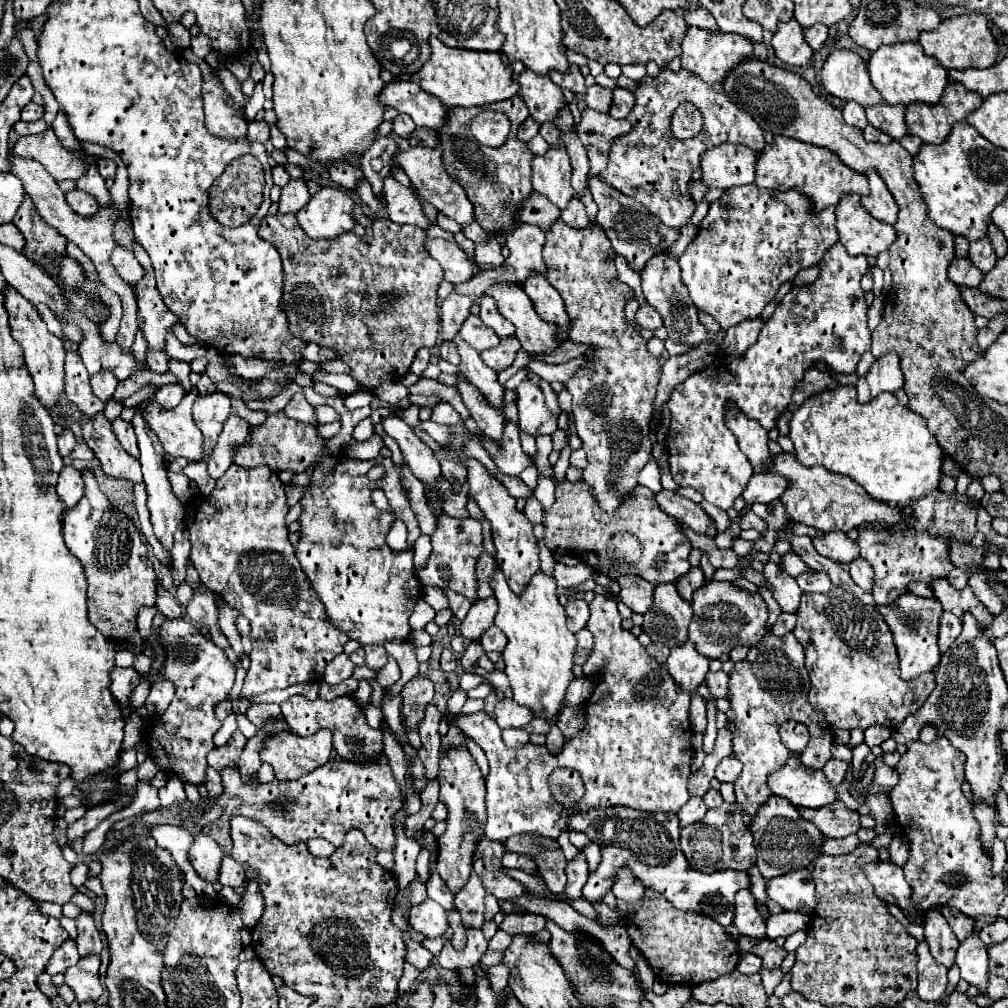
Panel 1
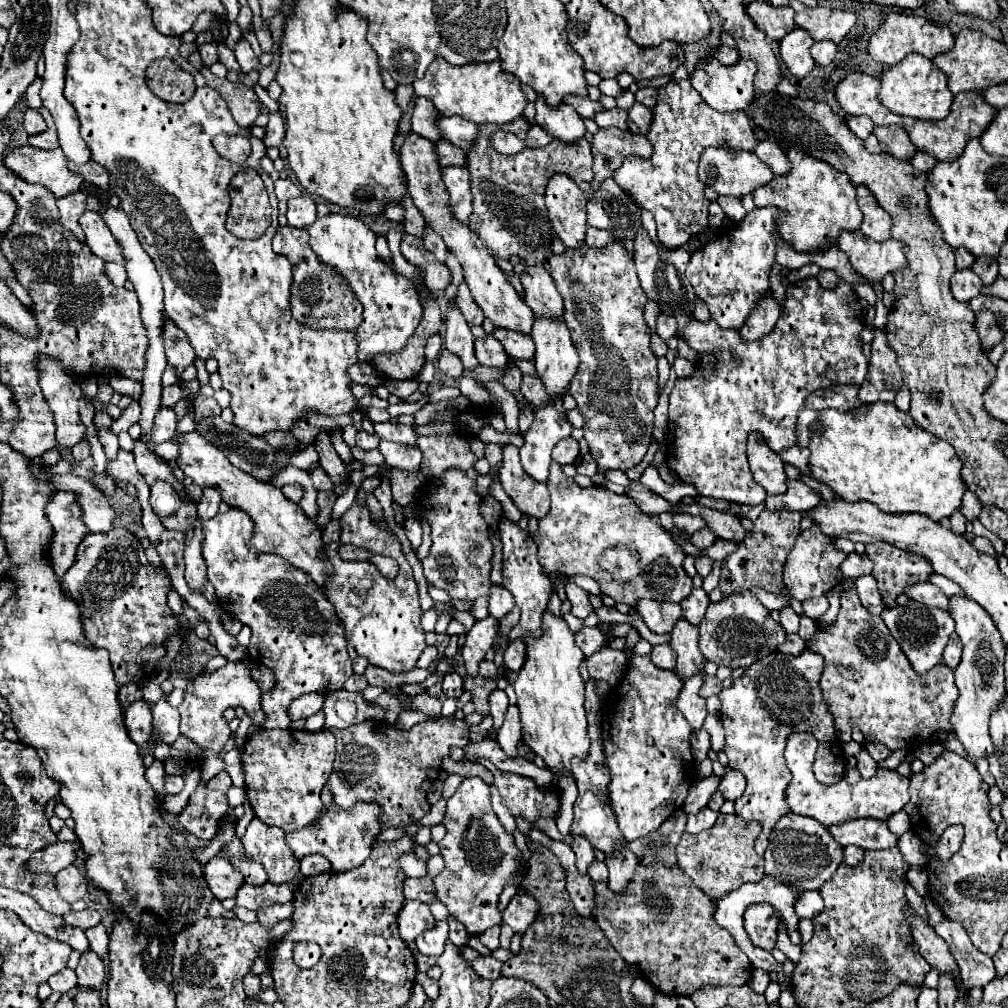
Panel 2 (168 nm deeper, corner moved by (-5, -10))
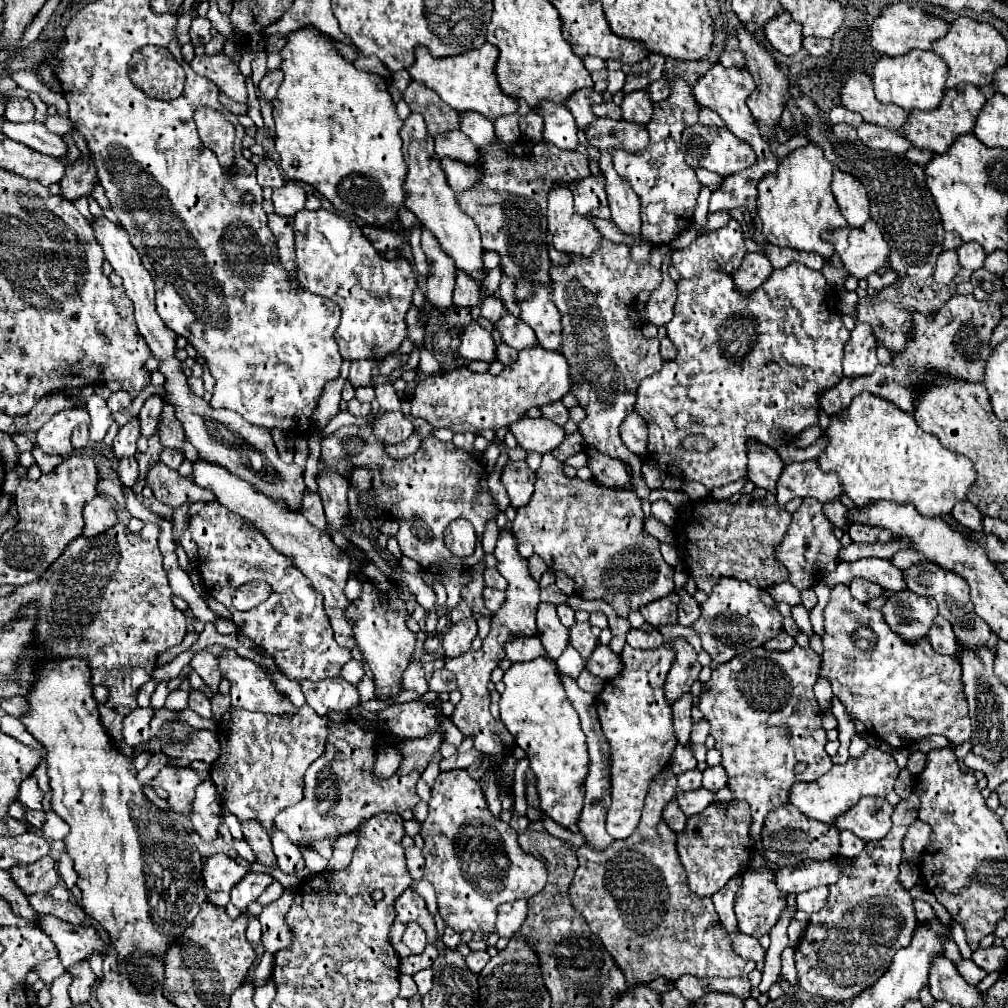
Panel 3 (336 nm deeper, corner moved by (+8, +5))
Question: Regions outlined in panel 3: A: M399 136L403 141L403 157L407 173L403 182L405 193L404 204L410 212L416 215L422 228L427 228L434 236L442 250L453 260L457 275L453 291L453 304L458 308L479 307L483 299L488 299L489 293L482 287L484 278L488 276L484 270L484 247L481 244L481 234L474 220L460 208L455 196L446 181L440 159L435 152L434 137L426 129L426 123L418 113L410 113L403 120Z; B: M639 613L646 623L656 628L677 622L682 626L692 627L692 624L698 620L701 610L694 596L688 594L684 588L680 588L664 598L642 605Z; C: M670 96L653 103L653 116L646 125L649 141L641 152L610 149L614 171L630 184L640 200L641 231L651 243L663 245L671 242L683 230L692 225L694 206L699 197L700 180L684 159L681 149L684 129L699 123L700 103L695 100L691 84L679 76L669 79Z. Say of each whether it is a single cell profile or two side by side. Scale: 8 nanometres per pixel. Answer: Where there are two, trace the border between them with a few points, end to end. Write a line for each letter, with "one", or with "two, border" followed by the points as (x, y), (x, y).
A: two, border (457, 271), (461, 270), (467, 273), (478, 283), (482, 299)
B: two, border (675, 591), (679, 597), (676, 609), (677, 621)
C: one

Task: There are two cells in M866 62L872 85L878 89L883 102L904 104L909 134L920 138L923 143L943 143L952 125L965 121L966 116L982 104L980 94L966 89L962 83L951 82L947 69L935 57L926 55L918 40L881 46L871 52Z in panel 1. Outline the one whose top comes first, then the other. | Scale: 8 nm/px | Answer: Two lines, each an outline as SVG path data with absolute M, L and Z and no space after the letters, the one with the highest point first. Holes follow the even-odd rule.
M918 40L881 46L877 51L871 52L866 62L872 85L878 89L883 102L890 105L906 106L913 101L934 105L950 81L947 69L935 57L926 55Z
M949 81L941 93L940 100L934 105L928 105L921 101L913 101L905 106L905 123L909 134L920 138L923 143L943 143L949 135L952 125L965 121L968 114L980 107L982 100L983 97L980 94L966 89L962 83Z

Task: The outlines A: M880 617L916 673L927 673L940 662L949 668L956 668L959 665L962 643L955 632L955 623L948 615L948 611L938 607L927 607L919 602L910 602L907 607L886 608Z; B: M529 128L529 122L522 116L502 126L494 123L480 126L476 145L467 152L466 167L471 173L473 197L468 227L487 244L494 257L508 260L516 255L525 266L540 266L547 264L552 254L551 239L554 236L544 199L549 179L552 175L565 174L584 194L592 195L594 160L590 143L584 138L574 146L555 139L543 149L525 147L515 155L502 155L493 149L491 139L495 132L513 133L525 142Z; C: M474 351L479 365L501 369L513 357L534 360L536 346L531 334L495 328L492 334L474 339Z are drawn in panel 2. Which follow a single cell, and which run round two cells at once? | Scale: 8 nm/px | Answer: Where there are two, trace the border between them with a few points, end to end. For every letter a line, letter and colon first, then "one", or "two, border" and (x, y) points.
A: two, border (954, 632), (949, 636), (942, 650), (942, 661)
B: one
C: two, border (492, 334), (502, 346), (509, 358)

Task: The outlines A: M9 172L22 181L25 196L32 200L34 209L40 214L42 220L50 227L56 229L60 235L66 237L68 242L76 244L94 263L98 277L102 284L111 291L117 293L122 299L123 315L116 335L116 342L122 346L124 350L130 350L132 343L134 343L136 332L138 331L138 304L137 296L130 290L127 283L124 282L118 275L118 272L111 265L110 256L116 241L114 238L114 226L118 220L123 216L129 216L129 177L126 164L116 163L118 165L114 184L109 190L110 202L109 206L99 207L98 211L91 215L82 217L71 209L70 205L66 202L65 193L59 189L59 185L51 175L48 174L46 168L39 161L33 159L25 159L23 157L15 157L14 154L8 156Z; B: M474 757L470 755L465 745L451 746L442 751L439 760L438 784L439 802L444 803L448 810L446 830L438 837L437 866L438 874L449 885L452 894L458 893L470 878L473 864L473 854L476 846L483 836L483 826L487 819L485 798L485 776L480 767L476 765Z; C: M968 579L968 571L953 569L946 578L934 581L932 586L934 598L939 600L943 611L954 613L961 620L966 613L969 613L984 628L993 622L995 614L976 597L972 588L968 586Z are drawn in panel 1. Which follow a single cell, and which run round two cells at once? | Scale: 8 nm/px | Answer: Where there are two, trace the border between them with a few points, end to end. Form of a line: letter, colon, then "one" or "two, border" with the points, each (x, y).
A: one
B: one
C: two, border (944, 578), (955, 588), (959, 589), (967, 586)

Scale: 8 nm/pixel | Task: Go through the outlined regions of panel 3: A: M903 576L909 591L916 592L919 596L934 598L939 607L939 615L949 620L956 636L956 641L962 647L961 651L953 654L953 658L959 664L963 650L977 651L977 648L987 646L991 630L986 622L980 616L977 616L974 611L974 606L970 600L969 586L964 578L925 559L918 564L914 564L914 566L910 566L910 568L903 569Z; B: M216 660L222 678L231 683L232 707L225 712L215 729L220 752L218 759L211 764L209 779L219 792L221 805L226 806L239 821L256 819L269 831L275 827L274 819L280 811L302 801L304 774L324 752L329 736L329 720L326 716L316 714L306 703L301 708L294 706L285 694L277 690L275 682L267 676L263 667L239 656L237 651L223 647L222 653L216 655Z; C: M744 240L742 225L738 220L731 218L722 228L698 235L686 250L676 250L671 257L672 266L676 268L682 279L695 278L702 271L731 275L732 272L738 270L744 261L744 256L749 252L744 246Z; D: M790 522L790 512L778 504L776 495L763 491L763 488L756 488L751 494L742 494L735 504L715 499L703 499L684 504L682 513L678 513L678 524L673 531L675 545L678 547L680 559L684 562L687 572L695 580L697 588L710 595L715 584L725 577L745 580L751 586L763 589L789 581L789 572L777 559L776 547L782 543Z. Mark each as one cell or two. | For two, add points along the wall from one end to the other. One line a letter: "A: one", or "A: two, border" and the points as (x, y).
A: one
B: two, border (232, 707), (240, 707), (267, 714), (287, 715), (292, 714), (297, 708)
C: one
D: one

